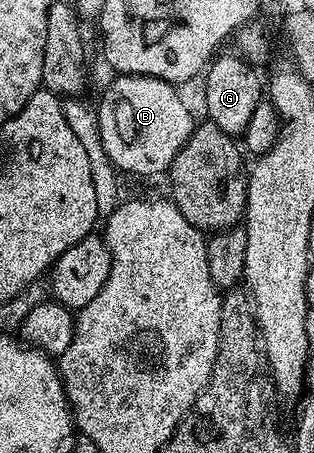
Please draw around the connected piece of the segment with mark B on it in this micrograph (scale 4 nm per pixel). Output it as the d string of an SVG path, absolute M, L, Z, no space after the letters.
M122 76L109 84L109 89L101 96L101 105L96 105L97 125L101 131L103 150L109 163L118 173L130 172L133 176L153 176L156 172L164 173L172 164L175 154L188 142L195 127L195 119L189 113L187 105L174 85L153 76Z

